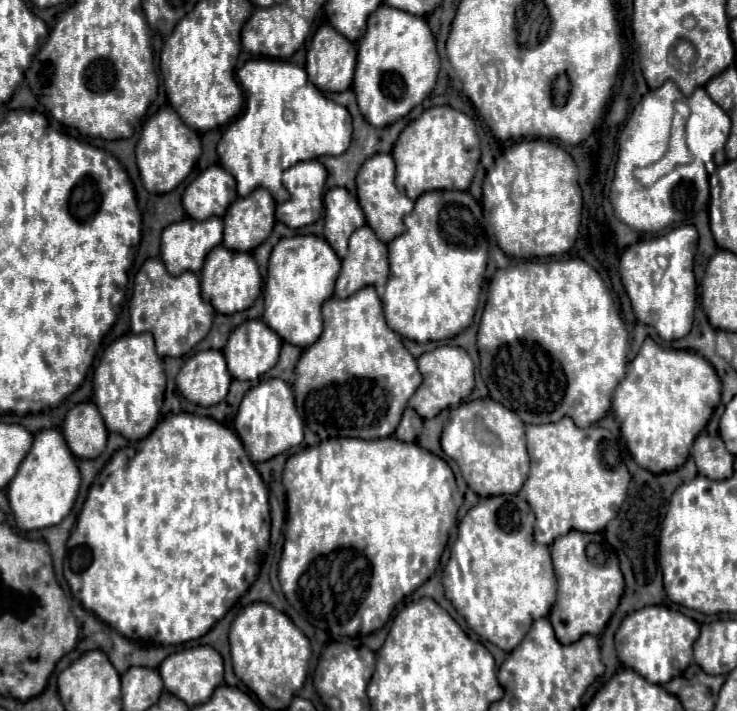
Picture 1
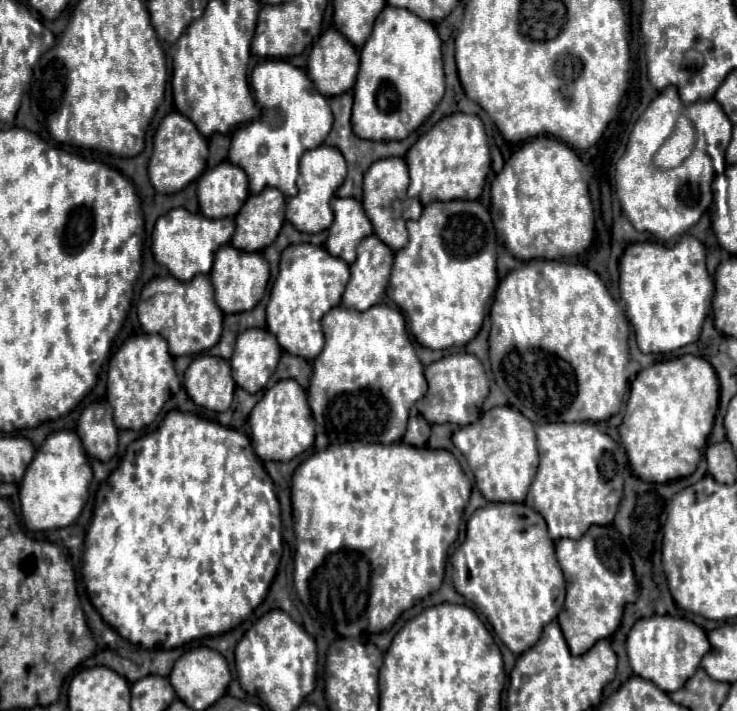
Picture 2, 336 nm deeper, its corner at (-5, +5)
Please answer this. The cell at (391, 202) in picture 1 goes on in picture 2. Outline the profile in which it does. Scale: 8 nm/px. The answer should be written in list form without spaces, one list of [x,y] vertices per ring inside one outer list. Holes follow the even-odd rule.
[[[389,157],[389,159],[375,161],[367,169],[365,179],[363,179],[363,207],[365,207],[365,213],[373,223],[375,235],[381,237],[381,241],[385,241],[385,245],[389,245],[393,251],[407,245],[405,221],[407,219],[417,219],[421,215],[421,203],[407,199],[407,187],[409,187],[409,173],[407,173],[407,165],[405,165],[403,157]],[[399,201],[407,203],[407,207],[403,211],[399,211],[403,207],[403,205],[399,205]]]

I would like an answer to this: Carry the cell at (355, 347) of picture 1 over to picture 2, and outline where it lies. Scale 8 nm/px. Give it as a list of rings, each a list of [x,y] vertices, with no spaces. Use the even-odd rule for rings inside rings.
[[[377,303],[367,311],[349,309],[343,305],[333,307],[323,319],[325,347],[313,361],[313,375],[307,389],[309,407],[317,421],[327,431],[331,443],[365,441],[365,443],[395,443],[401,441],[411,405],[427,391],[423,365],[415,355],[415,349],[407,337],[405,317],[399,309],[385,303]]]

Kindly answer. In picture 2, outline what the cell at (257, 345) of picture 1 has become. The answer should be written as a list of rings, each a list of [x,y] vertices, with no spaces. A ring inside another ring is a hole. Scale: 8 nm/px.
[[[245,329],[235,343],[231,357],[233,379],[249,393],[263,389],[281,357],[277,337],[267,329]]]

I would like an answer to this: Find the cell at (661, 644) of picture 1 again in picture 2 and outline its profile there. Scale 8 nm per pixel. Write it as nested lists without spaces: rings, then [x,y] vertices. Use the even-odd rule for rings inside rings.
[[[651,615],[639,619],[627,635],[627,655],[635,675],[653,681],[665,693],[677,691],[697,671],[705,653],[709,653],[707,633],[689,619],[671,615]]]

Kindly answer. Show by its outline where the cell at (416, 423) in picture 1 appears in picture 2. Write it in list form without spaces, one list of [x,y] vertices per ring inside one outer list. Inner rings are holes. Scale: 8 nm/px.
[[[413,411],[413,415],[409,417],[409,425],[407,425],[407,431],[403,435],[403,443],[407,445],[413,445],[413,447],[425,447],[427,439],[429,439],[429,423],[421,417],[421,413]]]

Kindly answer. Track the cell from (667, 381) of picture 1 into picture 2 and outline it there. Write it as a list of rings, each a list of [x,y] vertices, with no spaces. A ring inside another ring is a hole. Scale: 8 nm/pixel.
[[[683,355],[639,371],[631,383],[625,417],[619,425],[621,443],[633,473],[653,483],[667,483],[691,475],[707,445],[718,405],[717,373],[703,357]]]

